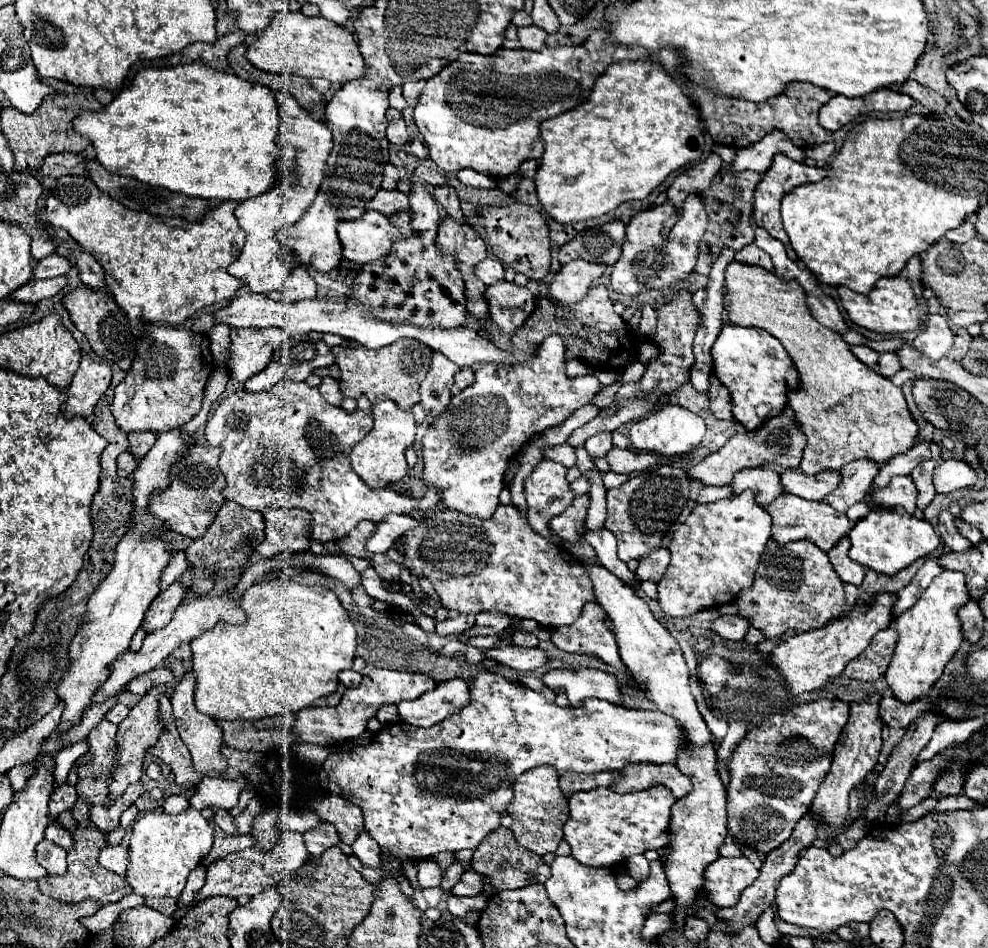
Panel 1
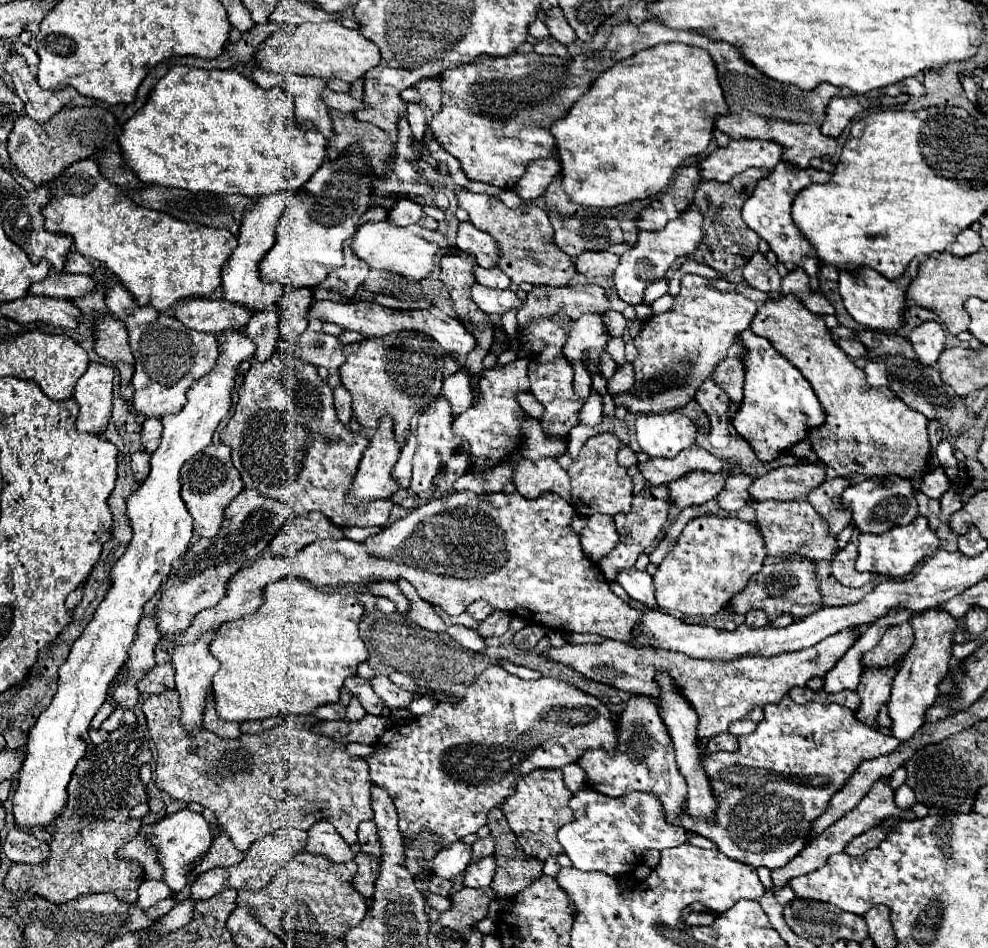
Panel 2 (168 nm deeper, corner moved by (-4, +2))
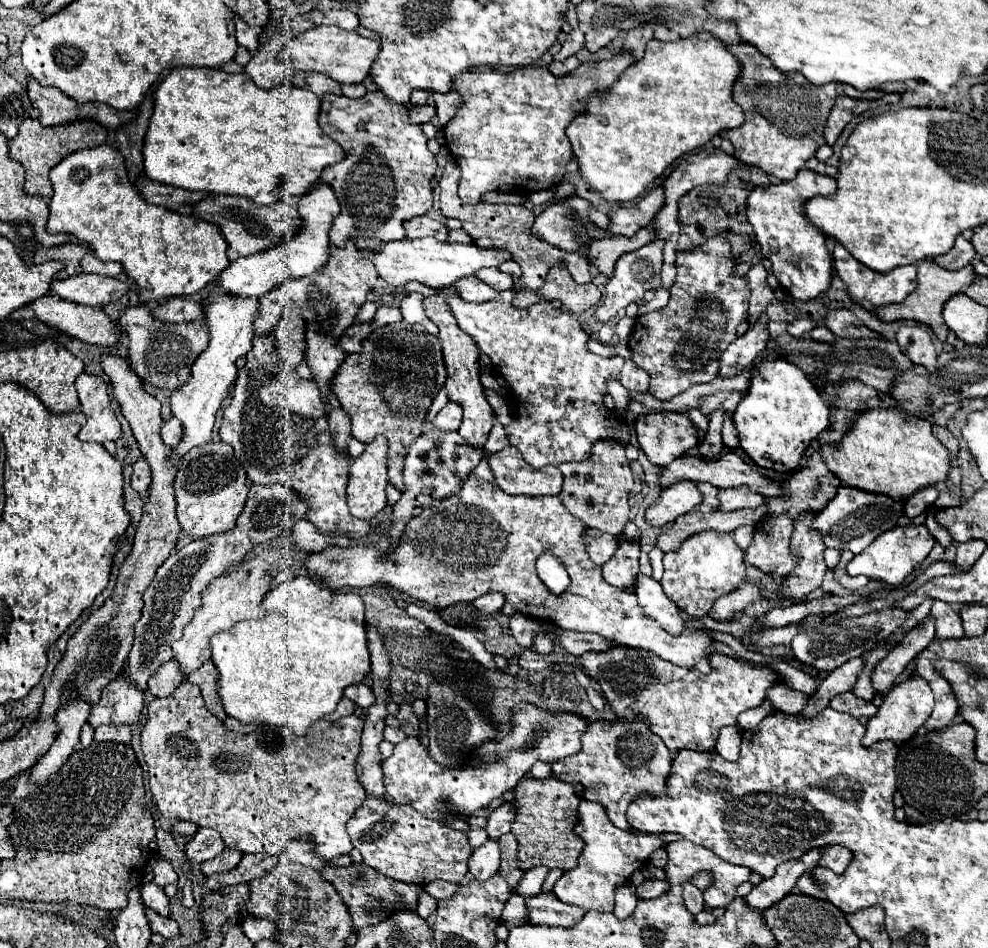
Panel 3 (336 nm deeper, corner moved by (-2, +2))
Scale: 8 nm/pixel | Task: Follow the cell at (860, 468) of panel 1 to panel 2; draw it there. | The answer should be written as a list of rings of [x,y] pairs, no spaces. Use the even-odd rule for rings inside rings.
[[[835,477],[835,479],[825,481],[821,487],[817,487],[807,497],[807,501],[815,507],[815,511],[821,513],[821,517],[829,523],[833,535],[839,535],[843,531],[843,527],[847,527],[851,523],[849,509],[845,509],[841,505],[841,493],[849,485],[851,485],[851,479]]]

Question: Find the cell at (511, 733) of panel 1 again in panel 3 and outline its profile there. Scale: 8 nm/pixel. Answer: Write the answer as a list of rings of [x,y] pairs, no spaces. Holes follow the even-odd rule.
[[[525,703],[523,711],[513,715],[513,731],[501,741],[487,741],[475,749],[475,759],[471,759],[463,769],[445,769],[429,757],[427,747],[421,745],[417,737],[407,737],[395,745],[389,759],[383,759],[383,783],[389,797],[395,803],[411,803],[423,815],[439,819],[453,829],[467,831],[469,825],[457,815],[443,813],[443,797],[451,801],[459,811],[473,813],[485,809],[495,797],[501,797],[531,771],[535,761],[555,763],[567,755],[579,751],[579,739],[589,727],[585,719],[573,713],[549,713],[535,705]]]

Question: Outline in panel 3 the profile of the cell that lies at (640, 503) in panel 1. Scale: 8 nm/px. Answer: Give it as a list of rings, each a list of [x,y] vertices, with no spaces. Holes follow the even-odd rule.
[[[623,537],[623,543],[621,547],[615,551],[615,555],[601,567],[603,571],[603,579],[613,585],[613,587],[619,587],[619,589],[627,589],[627,587],[633,587],[635,583],[635,577],[639,575],[639,555],[641,555],[641,549],[639,549],[639,543],[631,543],[631,541],[625,541]]]

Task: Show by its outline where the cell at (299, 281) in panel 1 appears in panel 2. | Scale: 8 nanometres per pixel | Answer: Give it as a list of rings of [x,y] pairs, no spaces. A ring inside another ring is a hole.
[[[309,287],[287,291],[277,301],[279,323],[281,323],[281,337],[285,341],[295,343],[297,337],[307,329],[305,313],[307,313],[311,301],[313,301],[313,293],[311,293]]]

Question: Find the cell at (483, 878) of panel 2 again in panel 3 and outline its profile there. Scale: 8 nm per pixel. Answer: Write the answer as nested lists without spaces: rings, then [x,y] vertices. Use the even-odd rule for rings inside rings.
[[[489,839],[469,857],[469,873],[475,879],[485,881],[497,871],[499,871],[499,845],[495,839]]]

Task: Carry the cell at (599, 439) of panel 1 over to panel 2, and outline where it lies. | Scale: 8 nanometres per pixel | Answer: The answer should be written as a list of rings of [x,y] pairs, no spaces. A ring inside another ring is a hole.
[[[599,433],[587,439],[577,461],[569,465],[567,473],[571,477],[571,495],[573,495],[571,505],[579,515],[583,517],[591,517],[595,513],[615,515],[631,509],[633,481],[625,473],[625,469],[617,465],[615,459],[617,451],[619,451],[619,439],[613,433]]]

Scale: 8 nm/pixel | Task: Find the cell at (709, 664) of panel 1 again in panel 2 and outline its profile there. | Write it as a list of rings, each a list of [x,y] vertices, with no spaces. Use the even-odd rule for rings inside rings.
[[[845,629],[835,633],[833,637],[823,639],[815,647],[801,649],[797,653],[779,653],[777,657],[745,655],[733,661],[701,661],[685,657],[683,653],[673,653],[655,647],[633,647],[621,641],[603,641],[587,645],[565,643],[563,647],[549,647],[549,651],[539,653],[537,657],[549,663],[563,663],[593,681],[613,685],[631,695],[643,693],[651,697],[659,695],[653,675],[657,669],[665,669],[679,685],[681,693],[689,697],[689,703],[699,715],[697,735],[701,739],[709,739],[713,735],[725,733],[733,721],[747,717],[753,707],[779,703],[789,693],[789,689],[807,687],[807,681],[815,677],[825,677],[825,673],[851,649],[857,637],[859,629]]]

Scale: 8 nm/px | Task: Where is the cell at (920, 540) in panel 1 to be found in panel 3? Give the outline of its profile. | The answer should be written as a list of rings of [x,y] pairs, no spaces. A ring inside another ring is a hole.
[[[907,525],[907,527],[895,527],[891,531],[885,531],[879,535],[867,549],[863,549],[859,555],[855,555],[849,565],[845,567],[849,575],[865,575],[871,579],[885,581],[893,587],[901,585],[915,569],[921,567],[923,559],[931,553],[935,545],[935,539],[927,531],[925,525]]]

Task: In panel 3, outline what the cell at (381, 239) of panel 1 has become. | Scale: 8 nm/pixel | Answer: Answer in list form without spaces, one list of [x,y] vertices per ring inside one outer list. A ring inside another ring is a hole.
[[[431,237],[393,241],[393,243],[385,243],[379,253],[371,253],[371,251],[361,251],[361,253],[369,261],[373,261],[381,279],[385,279],[389,285],[399,289],[413,279],[435,289],[451,287],[457,279],[475,275],[481,267],[499,267],[503,261],[513,259],[513,255],[507,249],[479,249],[477,245],[461,245],[461,243],[447,243],[447,241],[441,243]]]

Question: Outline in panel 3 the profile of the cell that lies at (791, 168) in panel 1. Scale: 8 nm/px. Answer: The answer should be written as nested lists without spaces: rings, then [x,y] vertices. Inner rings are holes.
[[[801,169],[793,181],[779,185],[757,187],[747,201],[747,217],[755,229],[761,253],[771,261],[773,275],[781,287],[801,301],[815,299],[819,293],[829,289],[833,275],[833,259],[825,243],[825,235],[805,215],[805,203],[813,197],[831,197],[837,193],[837,183],[829,175],[821,175],[811,169]]]

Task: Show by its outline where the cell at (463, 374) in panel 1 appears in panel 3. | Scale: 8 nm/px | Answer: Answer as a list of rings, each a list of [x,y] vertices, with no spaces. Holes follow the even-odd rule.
[[[449,401],[439,413],[437,417],[431,421],[437,429],[443,429],[443,431],[457,431],[459,425],[461,425],[461,415],[463,415],[463,409],[459,405],[455,405],[453,401]]]

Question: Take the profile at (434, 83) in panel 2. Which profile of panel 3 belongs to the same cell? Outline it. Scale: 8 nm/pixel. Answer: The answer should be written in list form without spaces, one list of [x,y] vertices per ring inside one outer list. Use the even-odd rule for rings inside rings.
[[[457,91],[433,93],[433,103],[437,107],[437,117],[439,117],[439,123],[443,129],[451,121],[451,117],[457,113],[459,105],[463,105],[463,97],[459,97]]]

